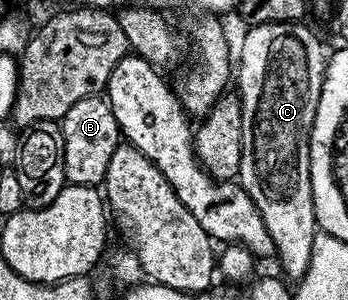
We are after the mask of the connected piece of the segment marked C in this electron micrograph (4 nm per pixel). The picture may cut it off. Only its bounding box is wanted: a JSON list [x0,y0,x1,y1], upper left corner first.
[237,21,327,281]

